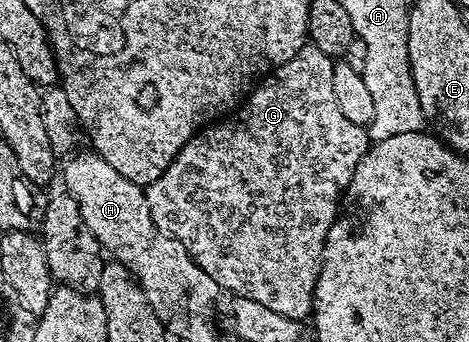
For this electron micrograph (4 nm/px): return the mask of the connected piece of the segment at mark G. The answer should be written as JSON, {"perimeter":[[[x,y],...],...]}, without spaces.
{"perimeter":[[[303,44],[297,51],[297,55],[293,55],[293,59],[276,65],[262,78],[264,81],[251,94],[248,92],[242,98],[242,101],[244,100],[243,106],[241,106],[241,101],[241,104],[234,111],[228,112],[222,119],[200,129],[194,137],[190,137],[179,148],[179,153],[176,154],[175,158],[167,164],[162,175],[146,186],[145,189],[145,193],[147,193],[145,213],[150,224],[152,226],[155,224],[159,228],[156,230],[160,234],[177,241],[194,266],[208,276],[211,281],[216,281],[220,290],[236,297],[253,299],[253,303],[261,303],[261,307],[267,307],[269,311],[277,311],[281,315],[292,317],[294,321],[300,319],[300,307],[303,303],[306,279],[313,267],[313,254],[319,250],[321,231],[322,229],[331,229],[333,218],[336,216],[334,213],[337,213],[341,205],[341,194],[344,192],[352,171],[355,170],[355,162],[362,159],[369,148],[369,138],[364,126],[349,123],[337,111],[336,104],[333,103],[332,68],[333,61],[328,54],[322,53],[315,47]]]}

